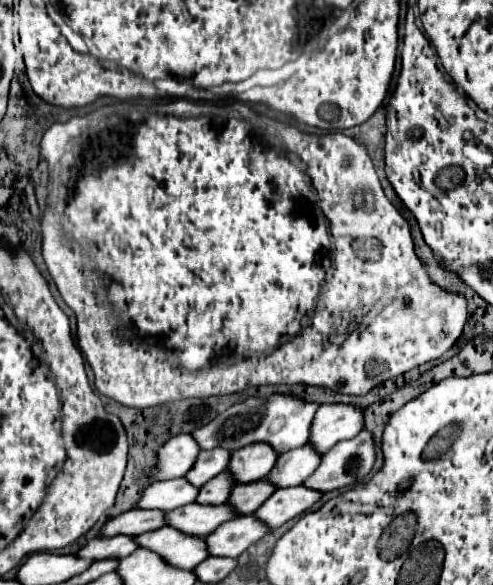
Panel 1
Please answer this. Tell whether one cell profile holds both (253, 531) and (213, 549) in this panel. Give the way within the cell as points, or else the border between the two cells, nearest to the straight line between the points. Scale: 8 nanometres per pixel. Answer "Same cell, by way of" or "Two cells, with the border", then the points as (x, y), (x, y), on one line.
Same cell, by way of (230, 545)

